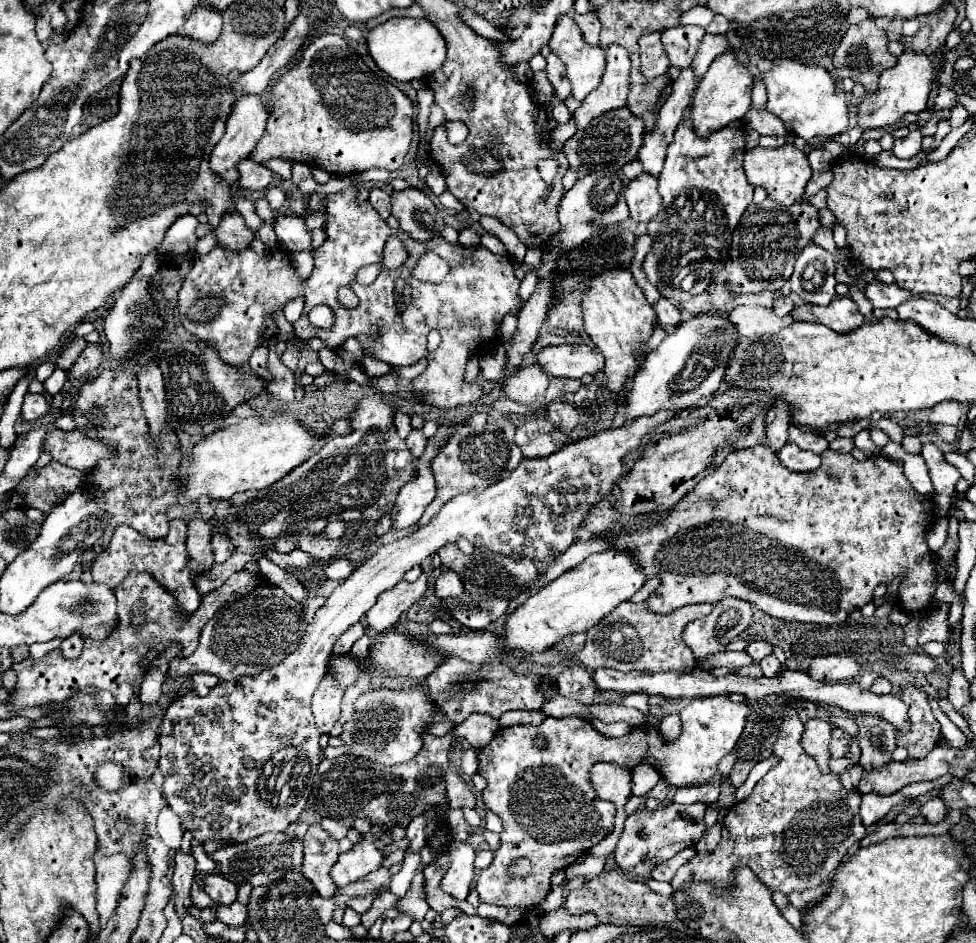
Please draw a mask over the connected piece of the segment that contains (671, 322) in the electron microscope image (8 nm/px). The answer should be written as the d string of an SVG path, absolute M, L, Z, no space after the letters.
M660 299L656 305L654 305L654 311L660 319L660 325L668 325L668 327L676 327L682 323L682 315L680 311L668 301L668 299Z

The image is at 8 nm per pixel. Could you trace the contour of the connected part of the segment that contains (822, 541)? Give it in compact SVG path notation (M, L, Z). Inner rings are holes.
M766 445L732 451L724 459L724 463L718 465L714 469L714 473L704 477L680 503L676 503L662 521L648 523L646 527L636 527L632 533L626 531L624 523L618 523L610 531L604 531L604 533L618 533L618 537L612 541L612 547L616 551L624 551L624 549L630 551L634 555L634 559L638 559L638 563L642 563L642 571L646 571L646 579L652 579L656 575L660 577L658 589L654 593L650 593L650 597L646 599L646 605L650 607L650 611L668 615L674 609L680 609L684 605L692 605L692 603L716 605L724 597L738 597L748 603L754 603L758 609L762 609L764 613L778 617L778 619L830 625L830 623L842 621L854 609L862 609L872 599L872 593L880 583L890 583L894 577L902 577L902 583L898 587L898 605L908 613L920 613L920 611L928 613L932 609L932 599L934 599L934 591L936 591L936 561L930 555L926 539L924 539L930 523L934 521L932 497L918 493L908 483L900 461L890 461L882 455L872 455L864 461L856 461L848 453L838 453L838 451L830 451L830 449L824 451L820 457L822 457L822 465L818 467L818 471L802 475L802 473L794 473L794 471L788 471L786 467L782 467L776 453L772 449L768 449Z

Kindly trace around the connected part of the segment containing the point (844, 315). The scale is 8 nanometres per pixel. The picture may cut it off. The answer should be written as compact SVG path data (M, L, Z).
M836 297L828 307L818 305L798 305L792 311L794 321L816 321L838 333L846 333L864 323L864 315L858 311L850 297Z

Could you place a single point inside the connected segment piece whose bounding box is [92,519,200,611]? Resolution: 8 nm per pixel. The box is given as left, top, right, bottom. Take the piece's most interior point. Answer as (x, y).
(165, 559)

